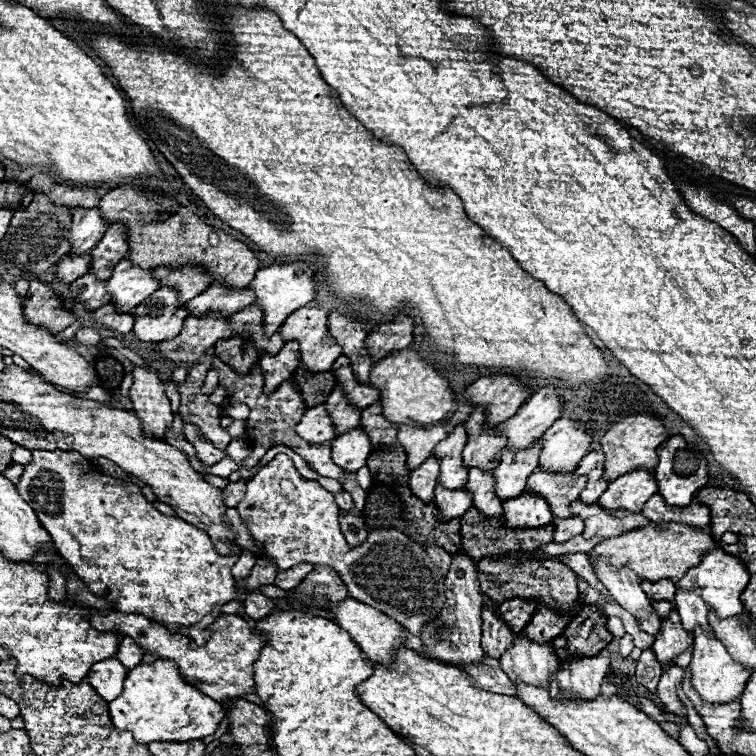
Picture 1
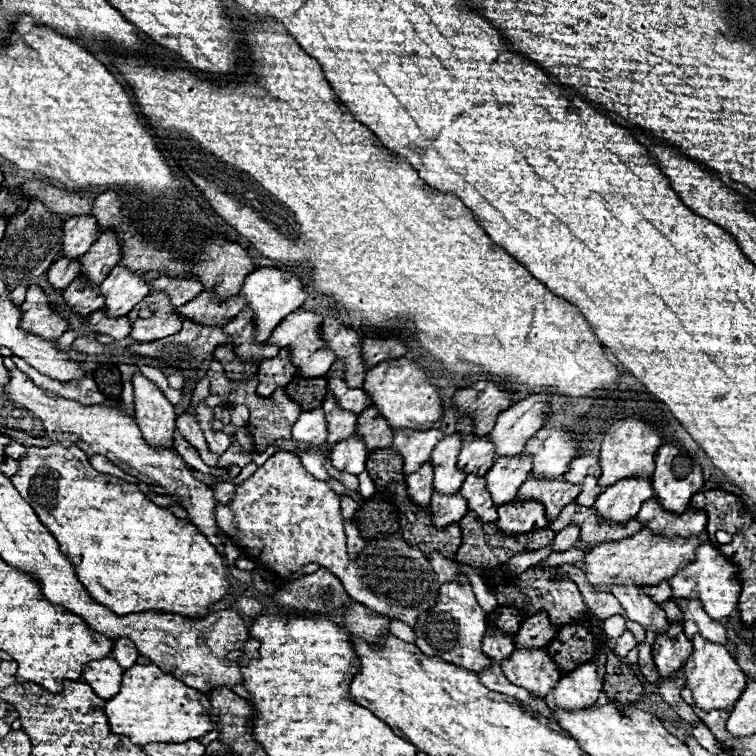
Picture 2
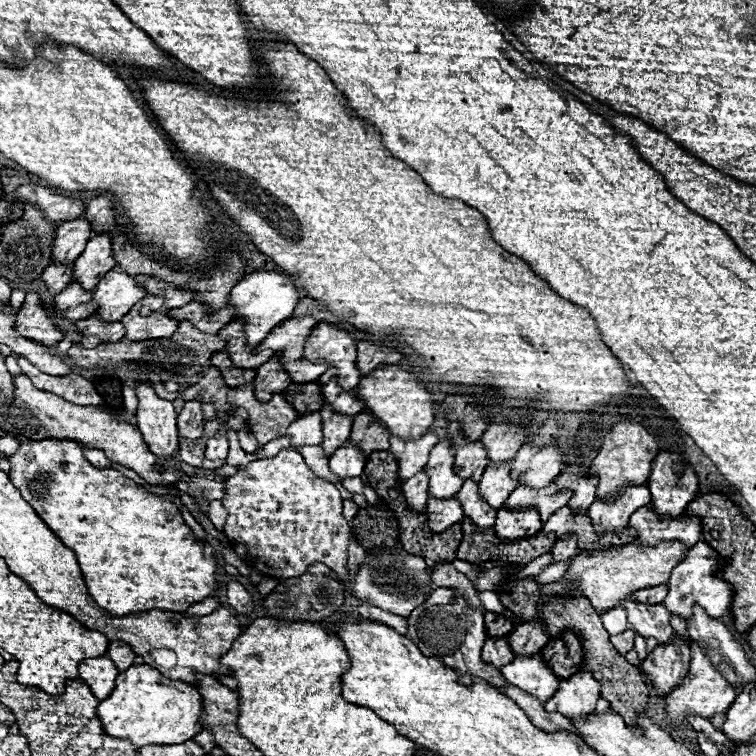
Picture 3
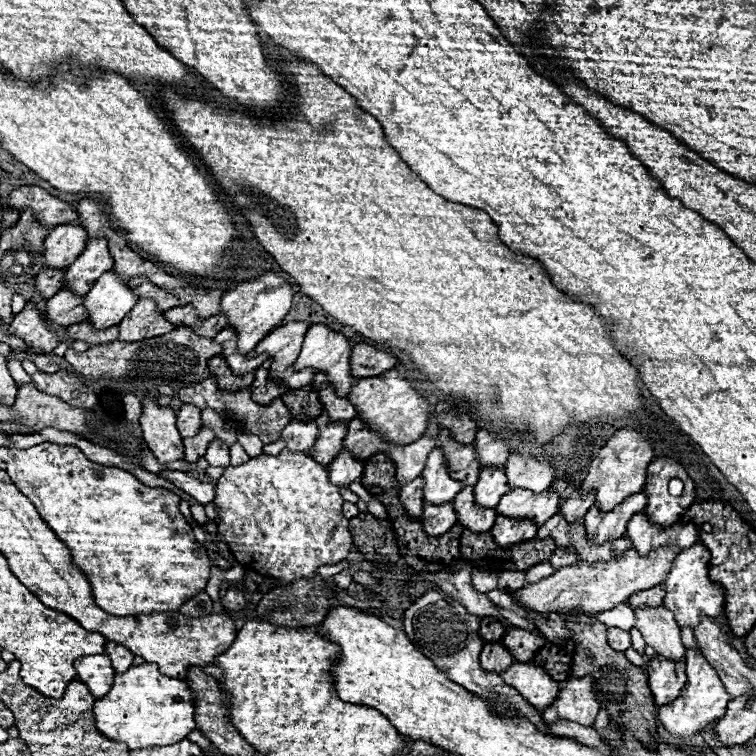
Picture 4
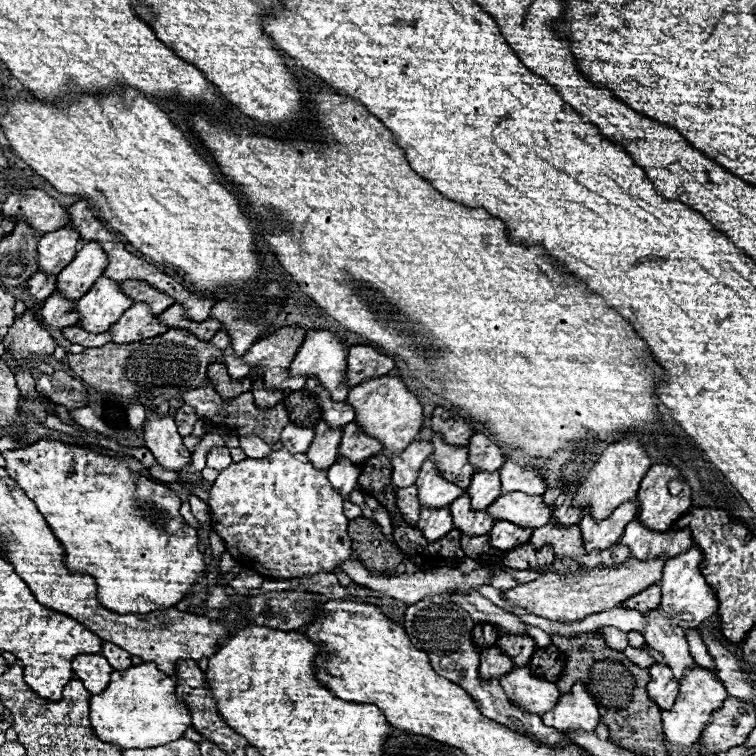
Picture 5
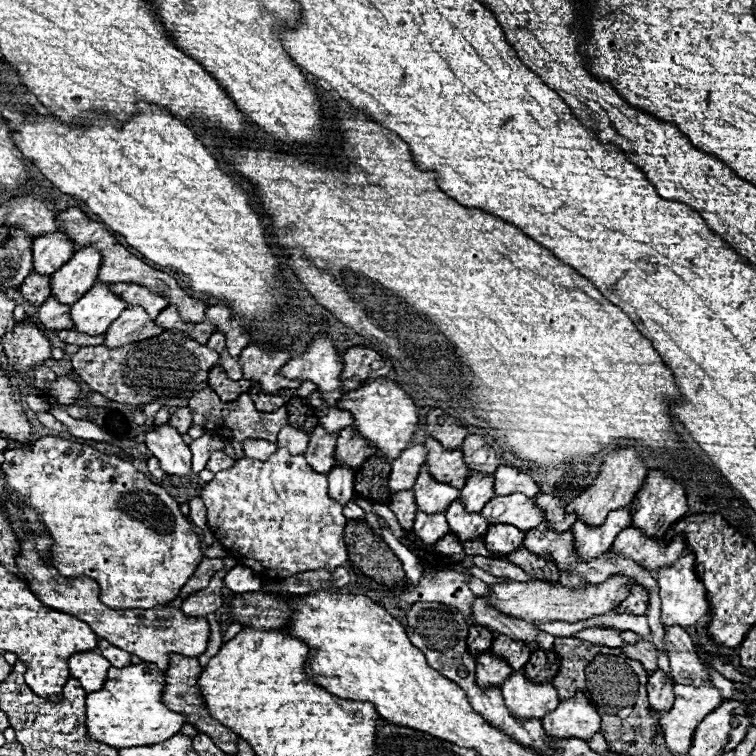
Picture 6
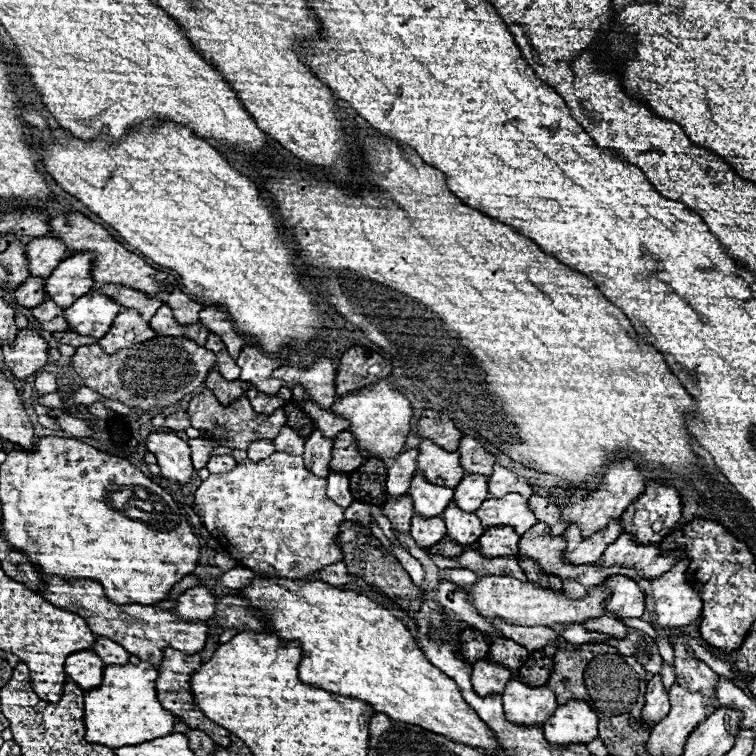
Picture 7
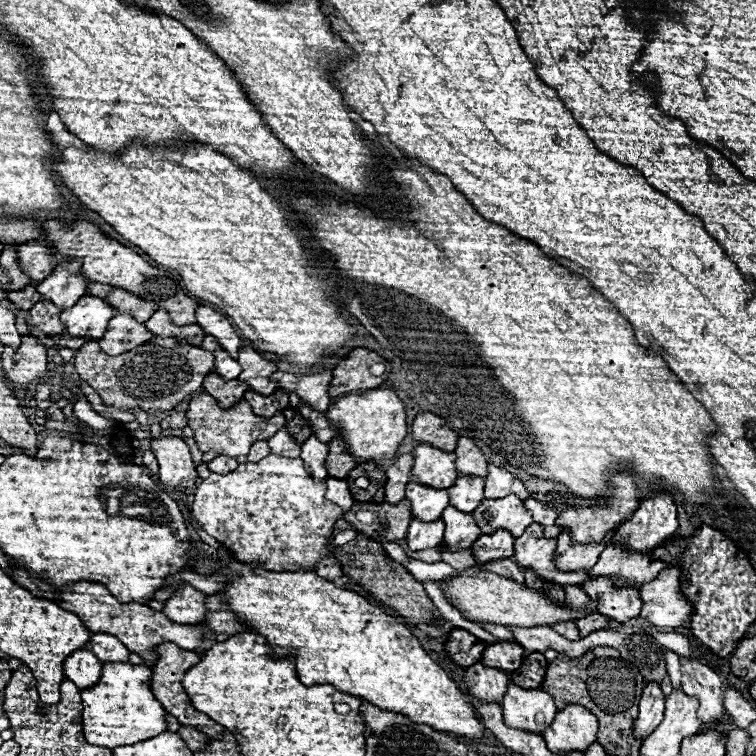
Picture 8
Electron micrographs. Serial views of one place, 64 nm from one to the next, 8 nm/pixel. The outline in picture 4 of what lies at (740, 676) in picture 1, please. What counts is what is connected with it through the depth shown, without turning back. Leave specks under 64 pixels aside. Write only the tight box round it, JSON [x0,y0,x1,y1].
[658,650,732,738]

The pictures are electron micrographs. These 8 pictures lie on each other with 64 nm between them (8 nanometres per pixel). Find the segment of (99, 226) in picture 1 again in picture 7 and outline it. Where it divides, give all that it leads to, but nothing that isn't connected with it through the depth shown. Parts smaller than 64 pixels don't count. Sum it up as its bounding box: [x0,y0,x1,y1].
[26,236,68,278]

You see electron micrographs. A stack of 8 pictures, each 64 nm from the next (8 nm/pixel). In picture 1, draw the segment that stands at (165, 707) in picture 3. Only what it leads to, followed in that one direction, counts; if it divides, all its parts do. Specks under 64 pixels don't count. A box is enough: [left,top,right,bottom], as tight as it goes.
[110,660,226,744]

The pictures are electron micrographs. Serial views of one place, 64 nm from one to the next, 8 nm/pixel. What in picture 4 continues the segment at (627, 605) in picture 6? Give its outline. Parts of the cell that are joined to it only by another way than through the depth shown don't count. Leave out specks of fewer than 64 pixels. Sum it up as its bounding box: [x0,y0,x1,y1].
[628,586,664,608]

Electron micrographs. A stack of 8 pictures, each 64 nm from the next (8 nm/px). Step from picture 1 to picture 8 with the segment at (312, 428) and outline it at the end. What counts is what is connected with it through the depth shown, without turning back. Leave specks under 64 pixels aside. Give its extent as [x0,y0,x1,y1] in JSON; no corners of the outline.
[268,428,300,458]

